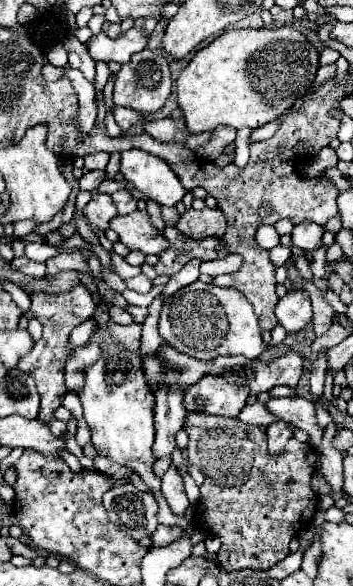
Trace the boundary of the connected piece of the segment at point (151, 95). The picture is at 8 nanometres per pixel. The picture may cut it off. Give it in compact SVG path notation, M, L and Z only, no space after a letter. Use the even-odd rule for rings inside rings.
M145 49L145 51L139 51L139 53L135 53L133 57L131 57L131 61L129 63L125 63L125 65L121 65L121 69L119 69L119 73L115 75L115 91L113 91L113 103L115 105L121 105L121 107L131 107L131 109L139 109L139 111L145 111L145 113L153 113L153 111L157 111L157 109L161 109L163 107L163 103L167 101L167 97L169 97L169 93L171 93L171 73L169 73L169 65L167 65L167 61L165 61L165 57L161 57L161 55L157 55L157 53L153 53L153 51L149 51L149 49ZM147 75L153 75L153 85L151 87L139 87L139 83L149 83L149 79L147 79Z

